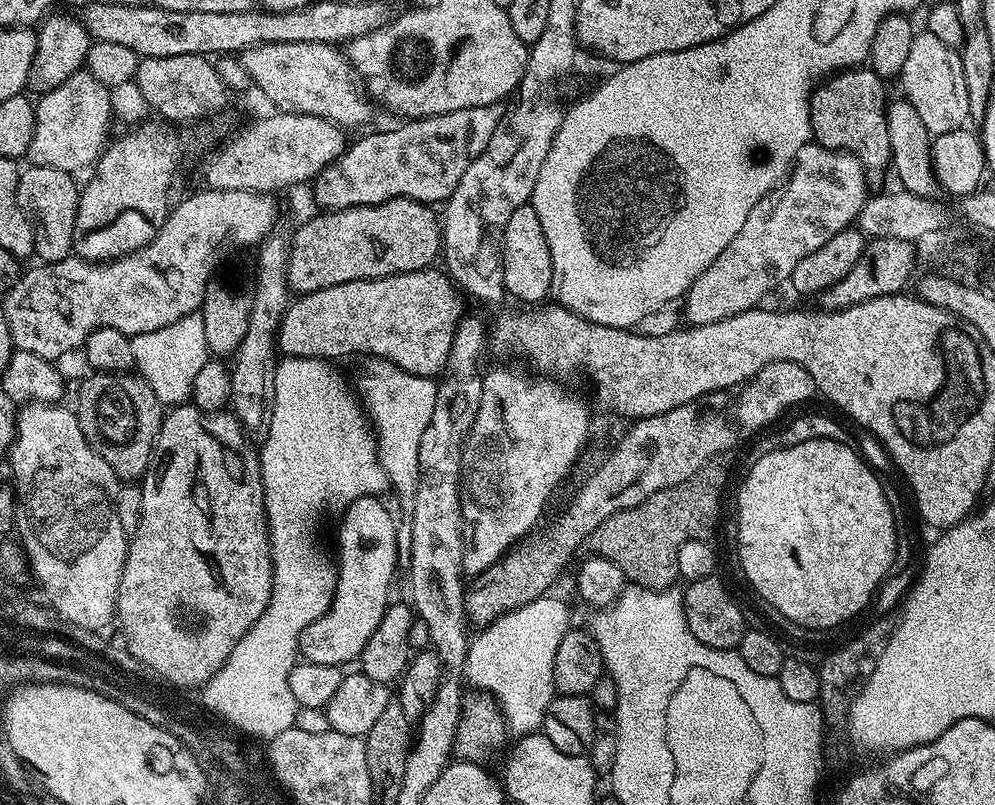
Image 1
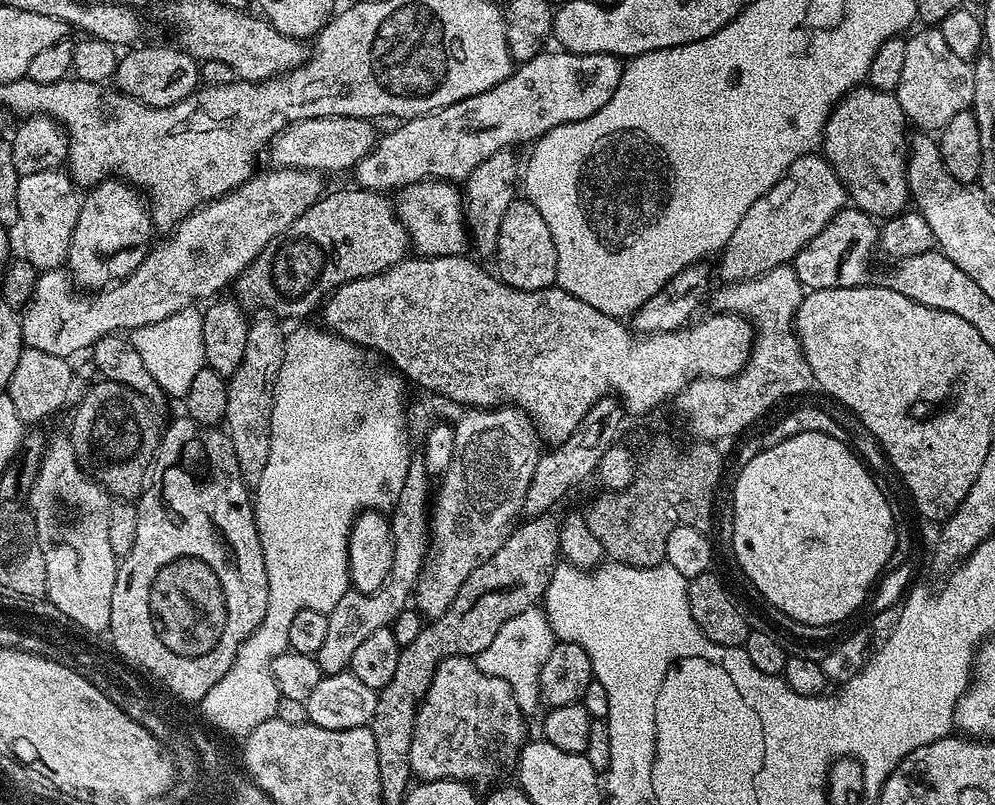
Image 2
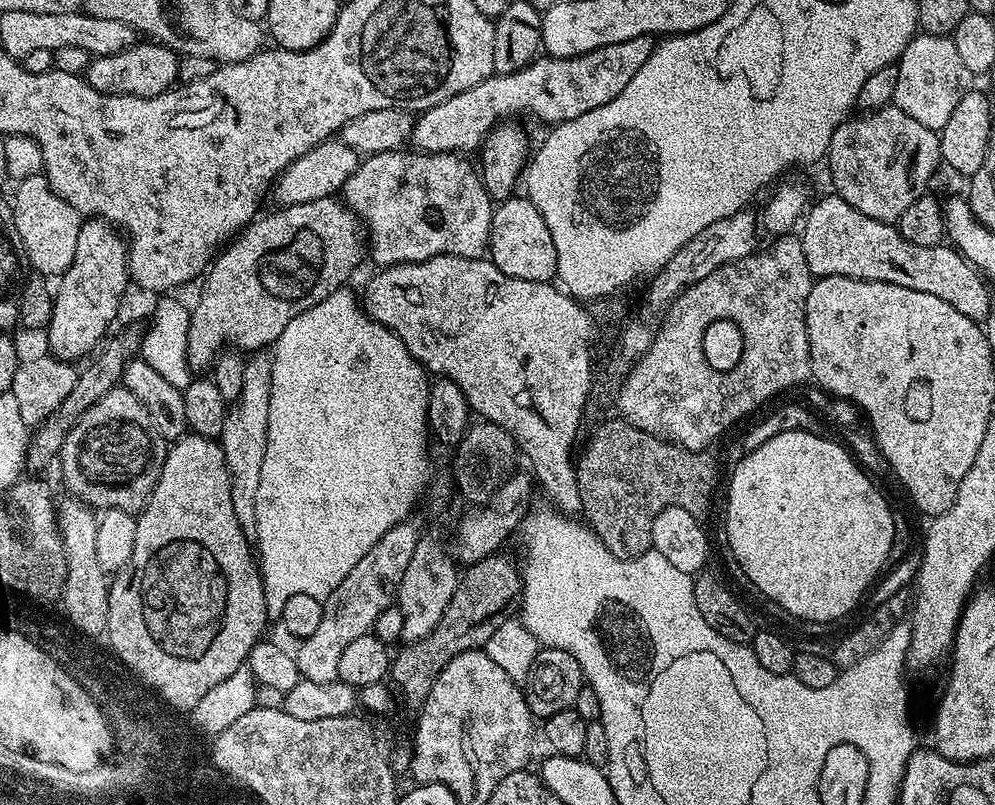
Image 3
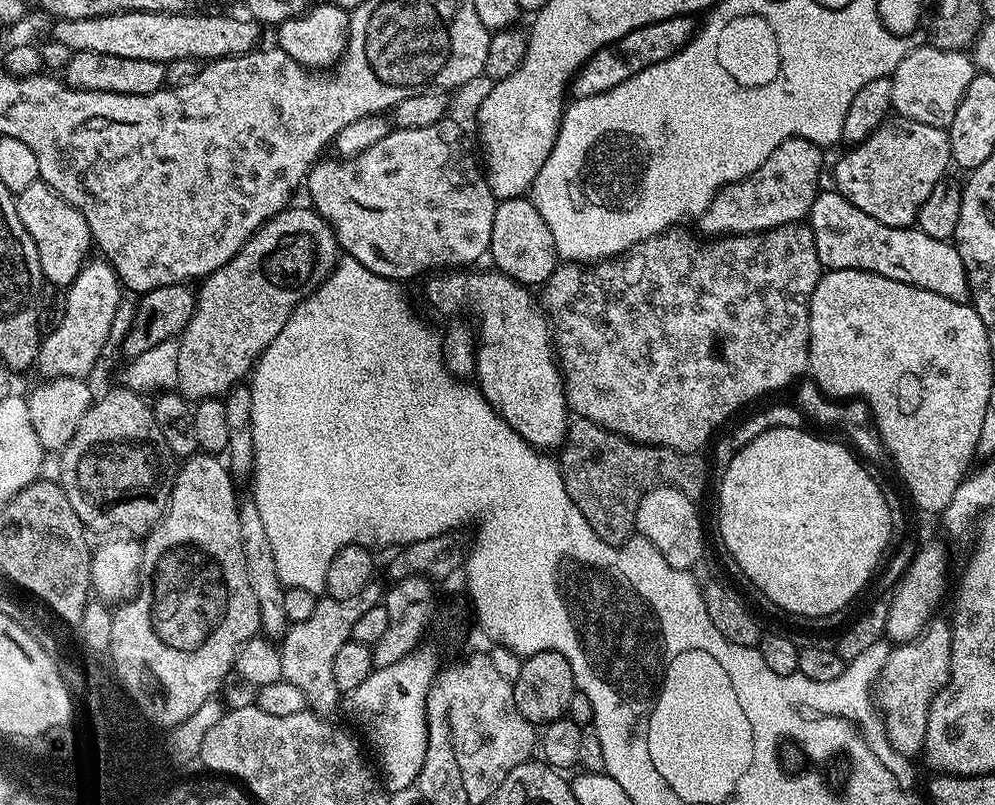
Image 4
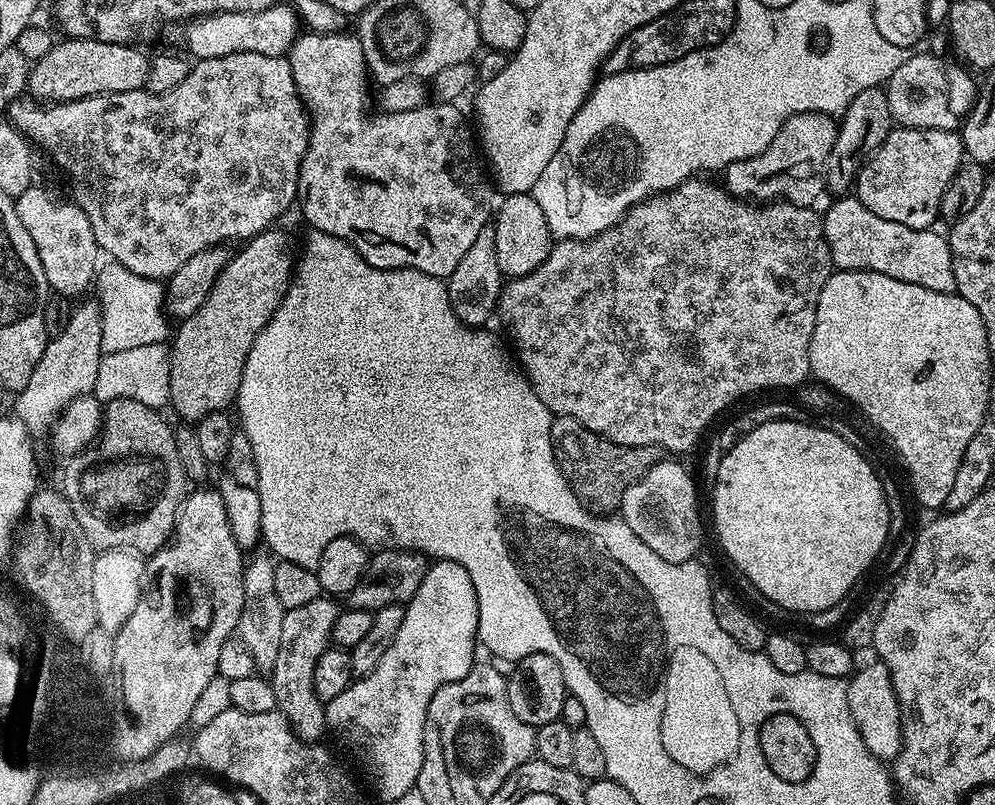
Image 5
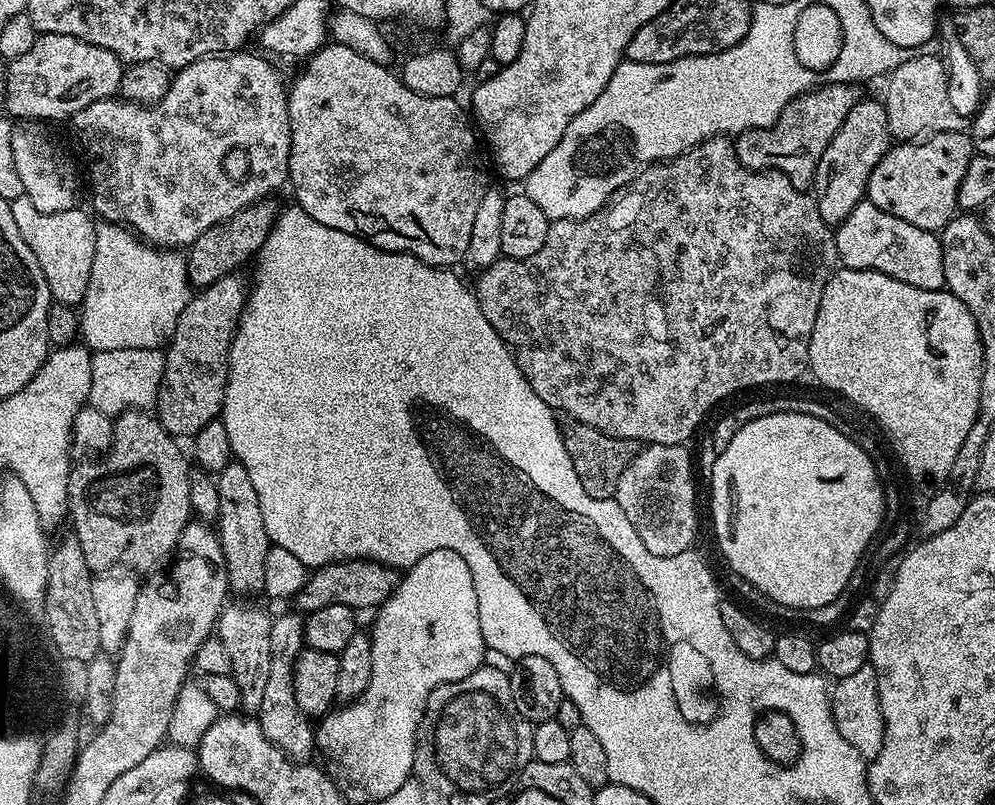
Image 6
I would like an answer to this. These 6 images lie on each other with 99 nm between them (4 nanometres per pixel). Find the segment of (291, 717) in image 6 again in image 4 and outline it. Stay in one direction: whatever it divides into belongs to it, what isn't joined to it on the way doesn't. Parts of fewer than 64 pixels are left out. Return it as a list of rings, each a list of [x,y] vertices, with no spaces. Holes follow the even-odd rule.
[[[368,583],[356,596],[344,600],[334,599],[330,595],[319,597],[314,606],[314,614],[302,622],[292,624],[279,641],[283,679],[302,690],[307,707],[317,714],[332,714],[328,712],[335,708],[337,711],[341,703],[342,693],[334,682],[334,658],[345,642],[352,639],[351,630],[358,618],[381,601],[382,588],[377,584]]]

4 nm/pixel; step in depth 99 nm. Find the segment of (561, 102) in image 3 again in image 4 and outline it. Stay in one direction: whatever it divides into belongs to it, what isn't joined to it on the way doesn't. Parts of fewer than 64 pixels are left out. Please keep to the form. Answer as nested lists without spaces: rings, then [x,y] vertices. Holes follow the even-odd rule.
[[[675,16],[662,22],[654,22],[650,26],[638,26],[638,30],[630,30],[622,34],[614,42],[602,46],[584,65],[576,71],[576,77],[570,85],[570,92],[575,99],[590,98],[594,94],[606,94],[606,90],[614,90],[614,86],[622,86],[626,78],[634,78],[646,66],[654,66],[658,62],[666,62],[676,52],[680,52],[691,42],[698,24],[692,16]]]

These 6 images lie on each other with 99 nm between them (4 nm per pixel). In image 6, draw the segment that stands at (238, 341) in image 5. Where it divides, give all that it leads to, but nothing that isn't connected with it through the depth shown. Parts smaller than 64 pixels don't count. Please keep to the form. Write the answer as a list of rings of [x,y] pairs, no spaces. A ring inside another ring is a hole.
[[[240,274],[223,276],[209,288],[199,289],[182,310],[178,326],[169,338],[164,352],[164,373],[154,409],[160,425],[171,436],[191,438],[224,408],[228,381],[228,355],[240,316],[244,312],[250,288]]]

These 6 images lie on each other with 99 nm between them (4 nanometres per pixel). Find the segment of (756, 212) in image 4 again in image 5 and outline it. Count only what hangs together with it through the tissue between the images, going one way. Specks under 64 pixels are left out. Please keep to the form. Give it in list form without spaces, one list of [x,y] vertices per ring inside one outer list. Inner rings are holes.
[[[827,112],[794,114],[762,154],[723,169],[723,187],[730,195],[749,202],[787,202],[803,208],[815,205],[815,200],[826,192],[826,169],[837,127],[837,121]]]

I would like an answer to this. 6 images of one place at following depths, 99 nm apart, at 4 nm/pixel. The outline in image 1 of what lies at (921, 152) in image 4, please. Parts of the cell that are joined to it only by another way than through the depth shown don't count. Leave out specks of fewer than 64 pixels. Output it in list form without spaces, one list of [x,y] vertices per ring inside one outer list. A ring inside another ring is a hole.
[[[867,66],[846,68],[837,72],[812,89],[810,122],[812,140],[835,152],[850,152],[864,167],[865,173],[889,171],[890,130],[886,130],[886,114],[890,103],[884,97],[886,82]]]

